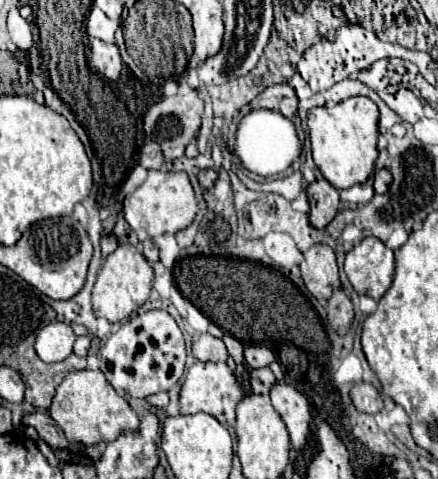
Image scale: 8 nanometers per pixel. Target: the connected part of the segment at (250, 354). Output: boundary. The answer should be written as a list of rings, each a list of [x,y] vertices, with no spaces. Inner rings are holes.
[[[252,344],[244,348],[243,356],[245,363],[249,369],[261,369],[261,367],[269,367],[275,361],[275,355],[271,349],[267,349],[264,345]]]

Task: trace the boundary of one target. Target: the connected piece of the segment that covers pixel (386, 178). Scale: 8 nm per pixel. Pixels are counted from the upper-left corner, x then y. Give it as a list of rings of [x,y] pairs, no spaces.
[[[387,169],[375,171],[375,193],[385,193],[391,185],[391,173]]]

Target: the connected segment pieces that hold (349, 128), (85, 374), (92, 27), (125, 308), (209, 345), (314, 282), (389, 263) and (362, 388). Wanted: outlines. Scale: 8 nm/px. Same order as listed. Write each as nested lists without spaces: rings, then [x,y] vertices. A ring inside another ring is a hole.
[[[349,97],[341,103],[315,107],[309,111],[309,135],[313,161],[323,177],[337,189],[349,189],[365,183],[375,169],[377,137],[379,137],[379,109],[369,97]]]
[[[99,369],[69,373],[57,387],[53,403],[49,407],[49,415],[63,429],[69,443],[81,443],[85,447],[115,441],[123,431],[135,431],[139,427],[137,413],[129,407],[127,399],[113,389],[113,385]]]
[[[93,7],[87,17],[87,33],[89,37],[101,39],[103,43],[113,43],[113,35],[117,31],[119,23],[111,21],[99,7]]]
[[[119,245],[117,251],[113,251],[105,263],[103,269],[97,275],[95,287],[93,287],[93,311],[97,317],[105,317],[111,323],[129,319],[131,313],[135,313],[151,293],[153,285],[153,267],[143,257],[143,253],[133,245]]]
[[[205,333],[193,339],[193,357],[199,361],[225,361],[229,353],[221,339]]]
[[[313,245],[301,261],[301,275],[307,291],[317,299],[329,299],[333,287],[339,287],[335,253],[329,245]]]
[[[375,237],[363,239],[345,257],[345,273],[347,273],[347,279],[351,281],[353,289],[359,295],[369,295],[375,301],[379,301],[383,297],[383,293],[389,289],[389,285],[393,281],[393,269],[395,269],[393,251],[389,247],[385,247],[383,241],[379,241]]]
[[[357,383],[357,385],[353,385],[351,399],[353,399],[355,407],[359,407],[365,413],[377,413],[383,407],[377,389],[373,385],[369,385],[369,383]]]

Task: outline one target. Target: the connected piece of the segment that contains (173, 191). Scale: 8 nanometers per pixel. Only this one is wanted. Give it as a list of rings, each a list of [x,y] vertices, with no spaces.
[[[149,171],[145,183],[137,187],[123,203],[125,221],[133,231],[147,231],[149,237],[157,237],[163,233],[177,233],[189,227],[197,215],[197,197],[189,183],[187,173],[179,171]]]

